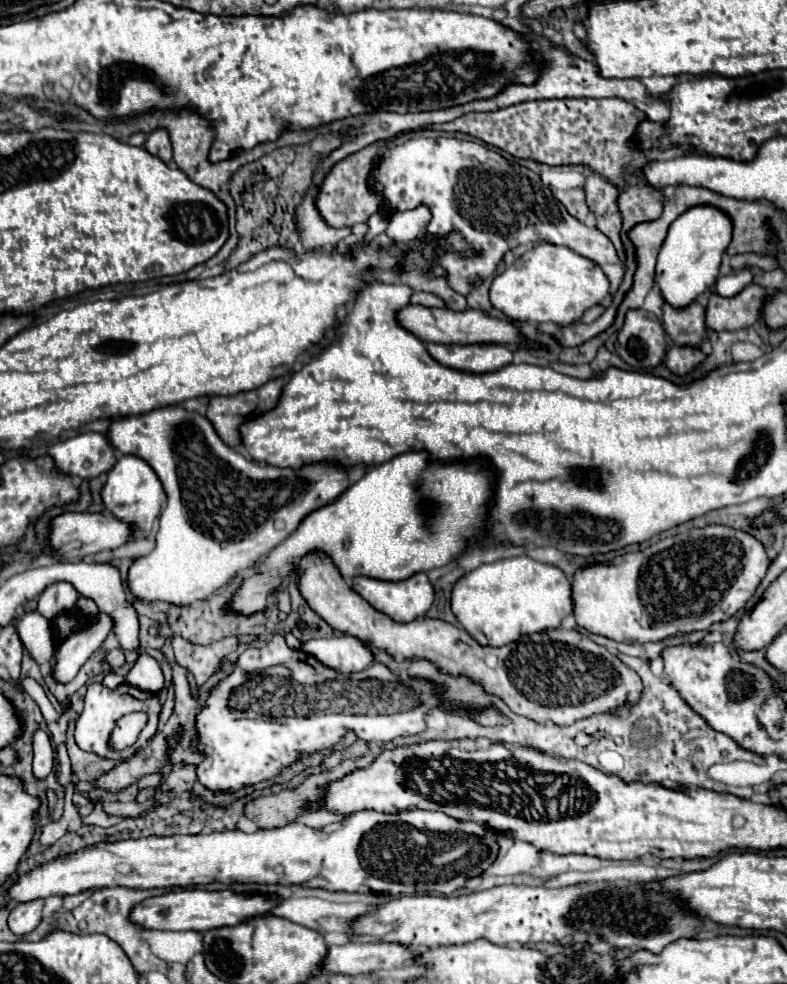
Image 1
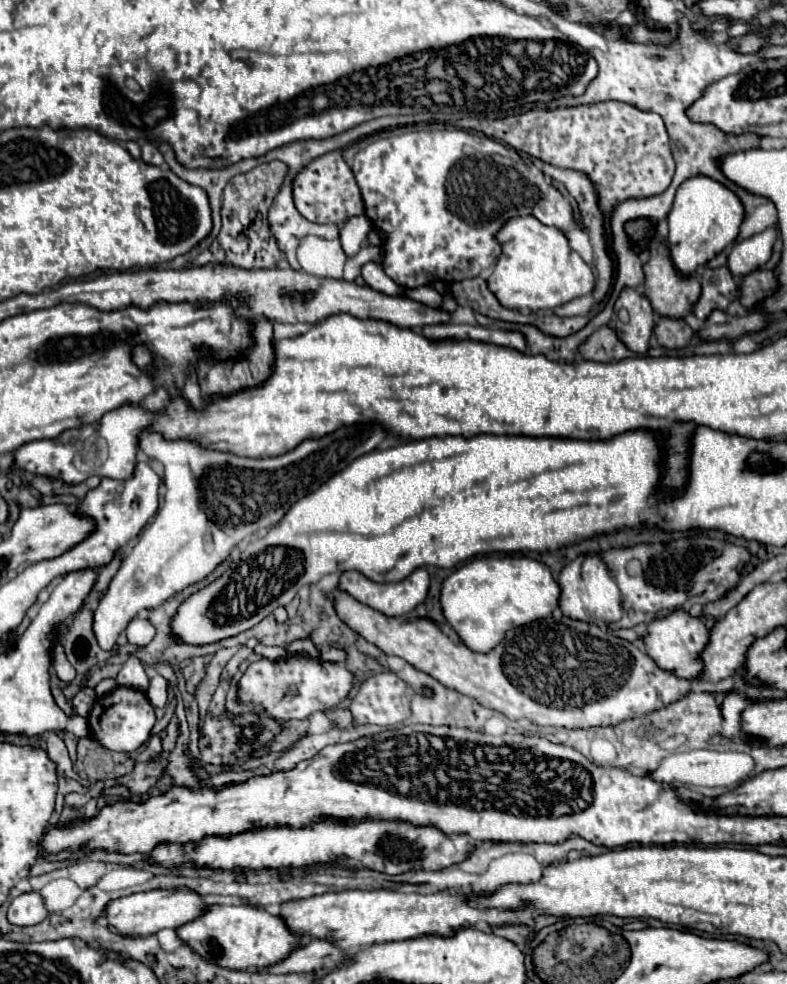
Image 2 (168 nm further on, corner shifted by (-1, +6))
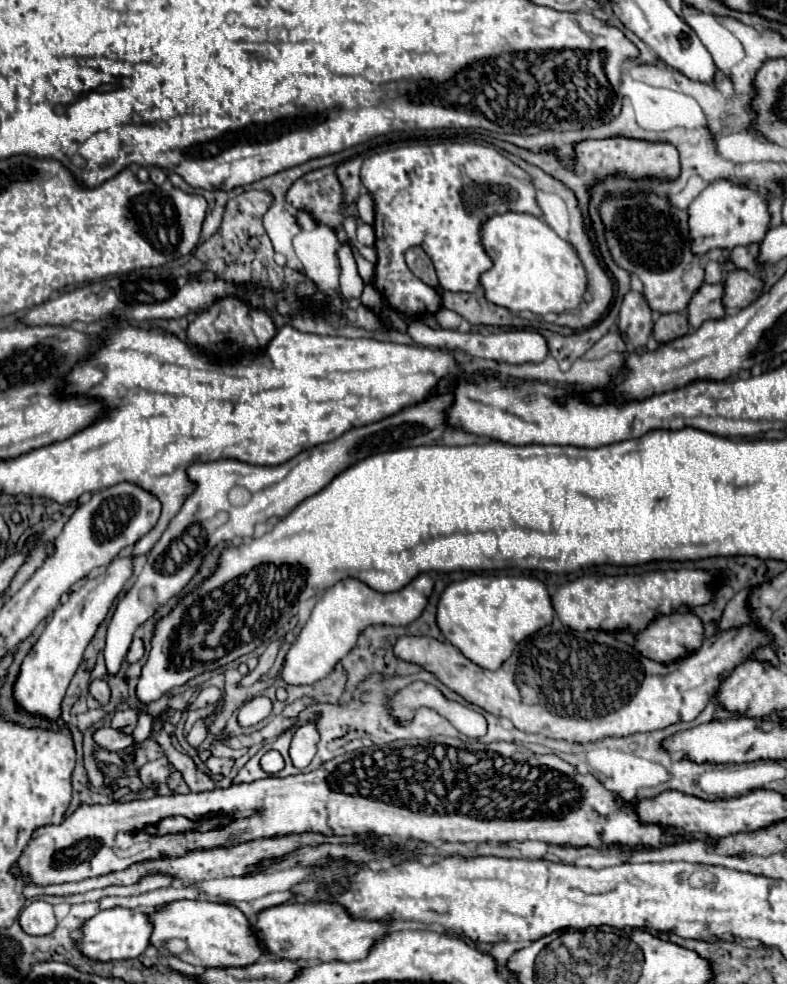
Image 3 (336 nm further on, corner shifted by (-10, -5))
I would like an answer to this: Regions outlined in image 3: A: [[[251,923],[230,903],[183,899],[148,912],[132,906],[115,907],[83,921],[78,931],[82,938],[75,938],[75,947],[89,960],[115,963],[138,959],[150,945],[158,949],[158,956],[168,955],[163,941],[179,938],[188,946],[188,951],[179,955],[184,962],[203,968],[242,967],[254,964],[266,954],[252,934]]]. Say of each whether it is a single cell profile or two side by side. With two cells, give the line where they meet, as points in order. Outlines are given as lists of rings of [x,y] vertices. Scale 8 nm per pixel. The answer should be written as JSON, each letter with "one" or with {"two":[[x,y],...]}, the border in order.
{"A":{"two":[[147,912],[146,915],[151,928],[150,944]]}}

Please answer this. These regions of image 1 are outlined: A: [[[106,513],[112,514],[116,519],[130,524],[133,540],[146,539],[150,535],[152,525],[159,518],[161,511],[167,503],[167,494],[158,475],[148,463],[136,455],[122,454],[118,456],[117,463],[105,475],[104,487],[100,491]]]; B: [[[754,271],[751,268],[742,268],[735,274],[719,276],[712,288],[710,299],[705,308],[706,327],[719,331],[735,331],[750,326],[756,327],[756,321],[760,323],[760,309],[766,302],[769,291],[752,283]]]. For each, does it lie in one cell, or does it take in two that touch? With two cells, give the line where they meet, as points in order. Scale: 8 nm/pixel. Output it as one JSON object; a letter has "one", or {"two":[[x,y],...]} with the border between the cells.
{"A":"one","B":{"two":[[751,283],[731,296],[723,296],[712,291]]}}

